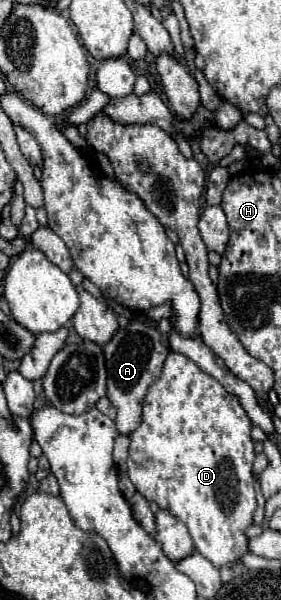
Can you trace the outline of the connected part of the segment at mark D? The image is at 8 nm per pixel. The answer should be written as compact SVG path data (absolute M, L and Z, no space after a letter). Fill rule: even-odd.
M171 351L161 377L149 387L143 401L139 427L129 433L129 479L147 501L157 503L165 511L169 509L171 515L187 525L195 551L209 559L217 569L223 565L235 565L237 559L247 553L245 529L251 525L257 505L255 477L251 473L255 459L251 427L253 423L245 409L241 409L237 397L233 397L219 381L203 373L189 357Z

